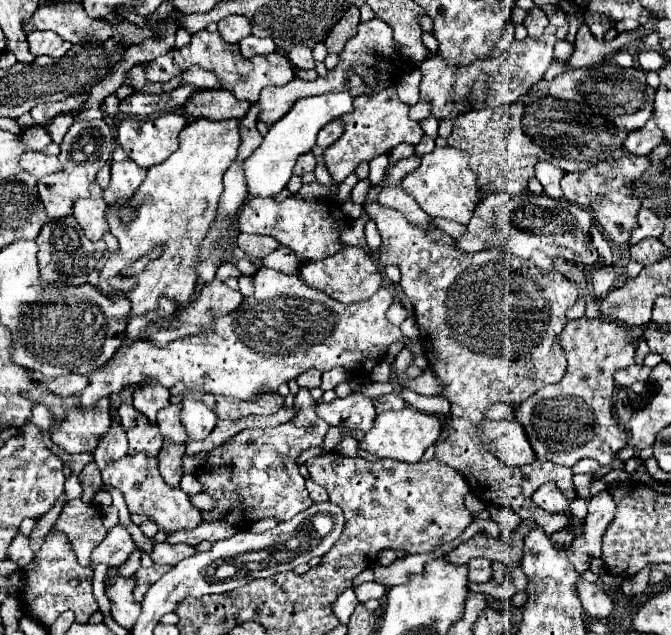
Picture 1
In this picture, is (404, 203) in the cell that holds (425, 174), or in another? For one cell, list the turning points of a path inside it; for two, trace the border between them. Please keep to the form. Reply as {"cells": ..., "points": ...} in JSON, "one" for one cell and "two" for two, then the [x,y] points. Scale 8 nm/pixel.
{"cells":"two","points":[[422,155],[422,162],[419,168],[407,174],[399,182],[399,186],[403,192],[414,198],[417,204],[434,219]]}

